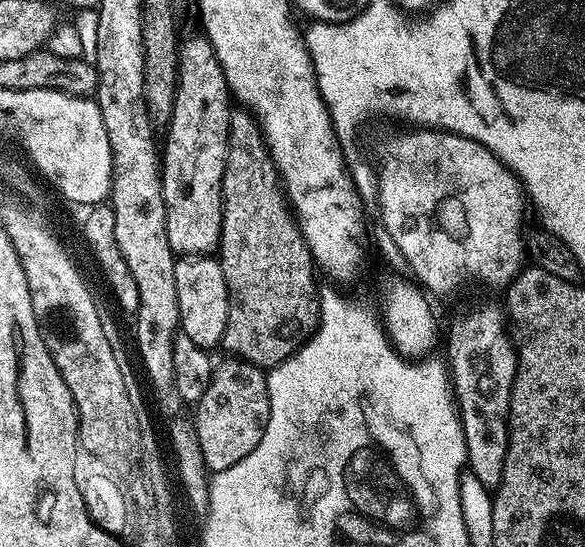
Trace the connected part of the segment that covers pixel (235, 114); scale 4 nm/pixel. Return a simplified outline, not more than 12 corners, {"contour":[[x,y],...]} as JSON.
{"contour":[[231,112],[221,348],[263,371],[318,324],[314,256],[254,114]]}

